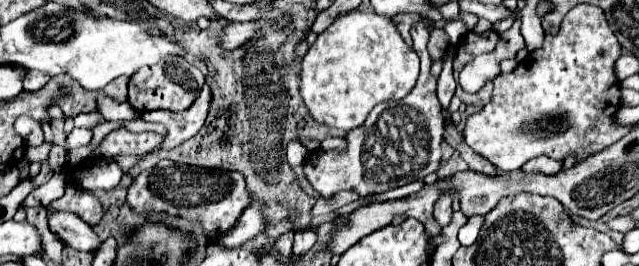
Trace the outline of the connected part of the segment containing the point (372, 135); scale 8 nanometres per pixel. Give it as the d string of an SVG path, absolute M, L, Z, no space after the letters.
M415 24L411 28L411 38L413 50L421 58L421 72L413 90L401 100L383 102L371 112L363 126L347 132L345 138L349 146L345 152L319 152L315 160L309 156L309 162L305 162L305 176L321 198L333 198L341 190L351 190L361 198L369 198L377 192L387 192L391 188L409 184L439 168L443 118L441 104L435 94L435 78L429 74L429 32L425 32L425 24Z

